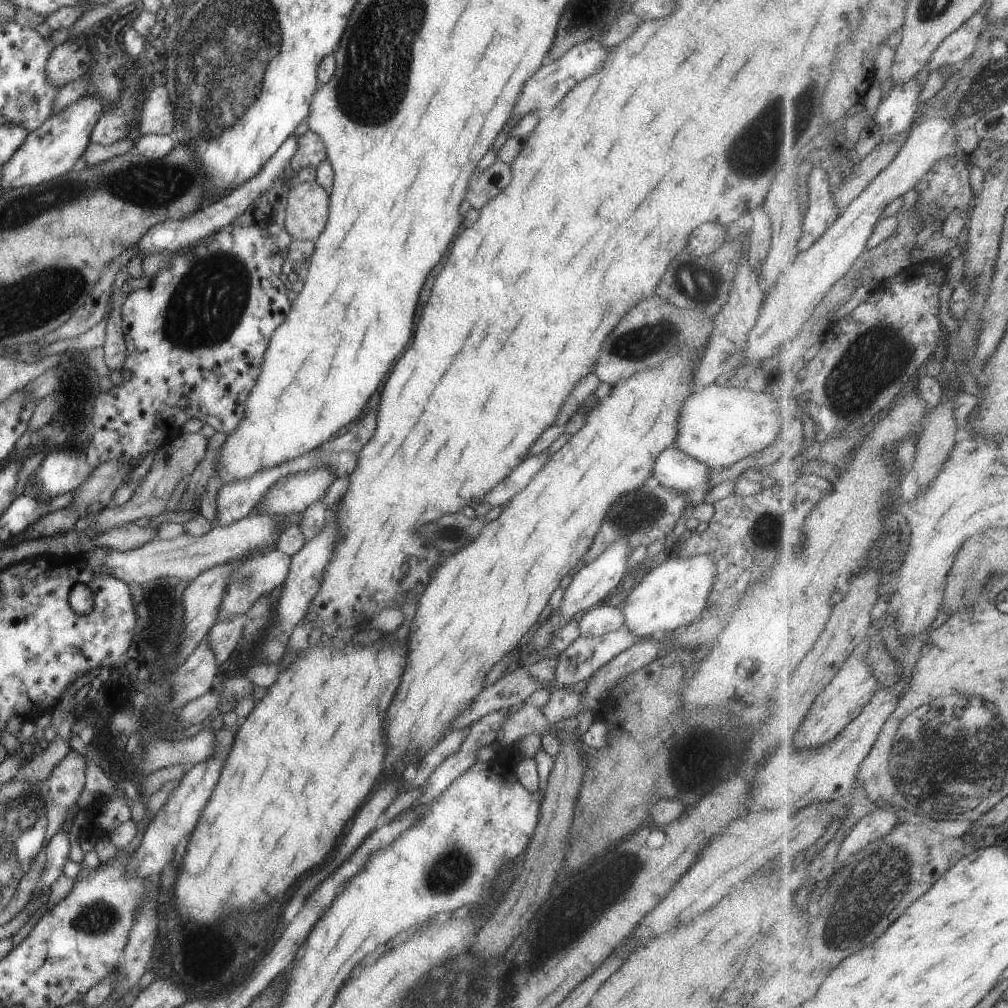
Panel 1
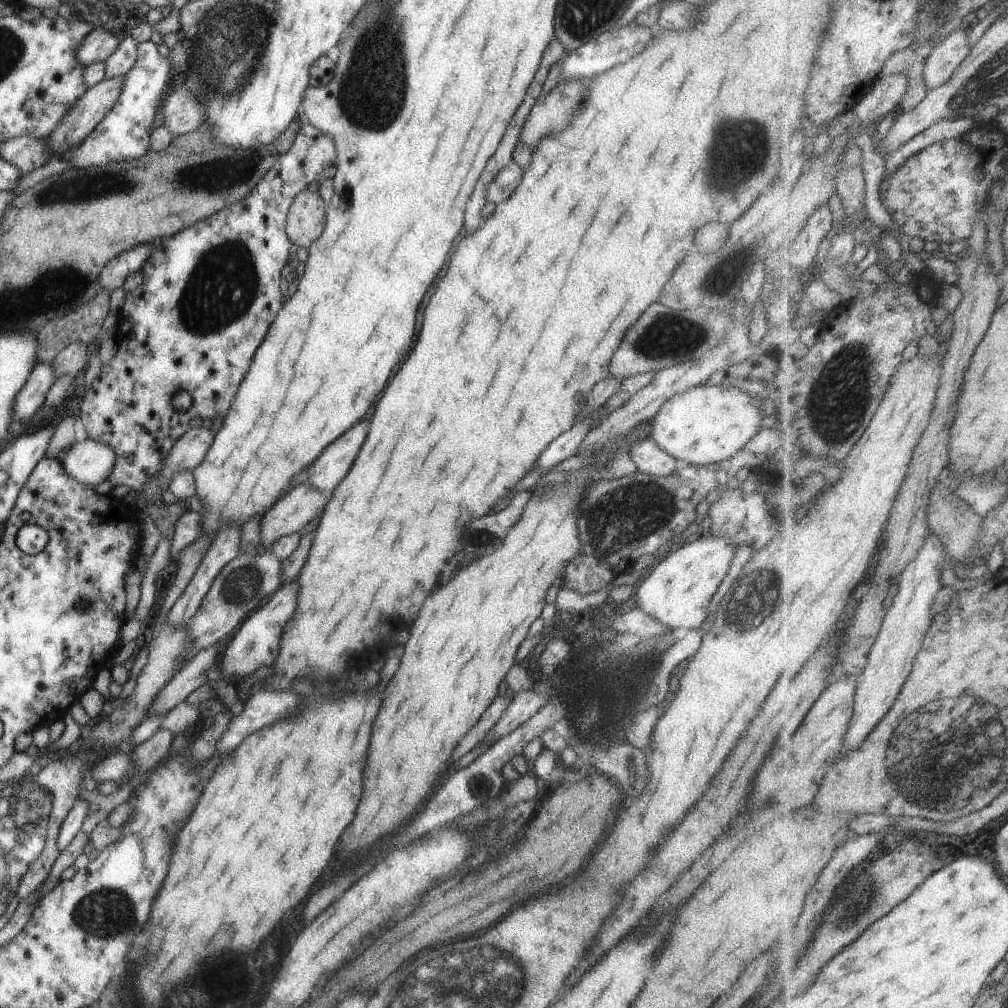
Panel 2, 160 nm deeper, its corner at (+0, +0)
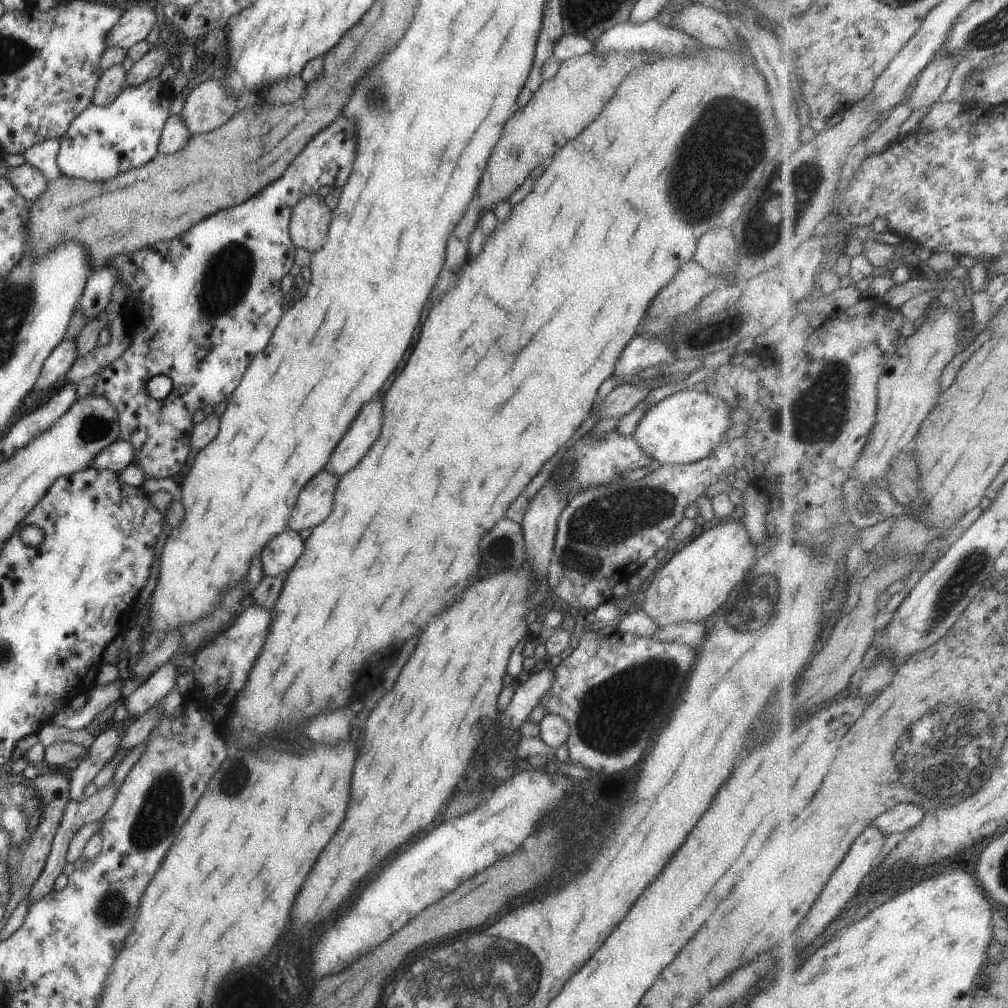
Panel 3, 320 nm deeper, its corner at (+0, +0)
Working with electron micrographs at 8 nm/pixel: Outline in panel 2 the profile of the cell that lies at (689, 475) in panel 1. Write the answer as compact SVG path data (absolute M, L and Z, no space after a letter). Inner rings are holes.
M649 438L633 443L629 455L637 471L658 477L664 477L689 465L685 461L678 461L669 456Z

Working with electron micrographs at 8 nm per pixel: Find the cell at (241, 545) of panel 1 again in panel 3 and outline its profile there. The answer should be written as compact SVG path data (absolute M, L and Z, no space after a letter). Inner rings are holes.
M323 469L304 484L287 519L286 528L299 532L319 524L331 512L336 481L332 472Z

